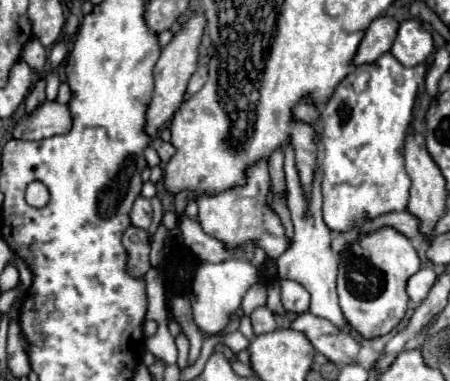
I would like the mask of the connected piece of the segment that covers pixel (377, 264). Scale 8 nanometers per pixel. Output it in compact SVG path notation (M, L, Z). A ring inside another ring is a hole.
M382 228L376 230L374 234L362 236L360 242L352 244L342 256L340 256L340 268L338 268L338 298L340 298L340 308L348 320L348 324L366 340L378 338L394 330L400 320L406 314L408 308L408 294L406 294L406 280L420 270L420 258L410 240L402 234L398 234L392 228Z

